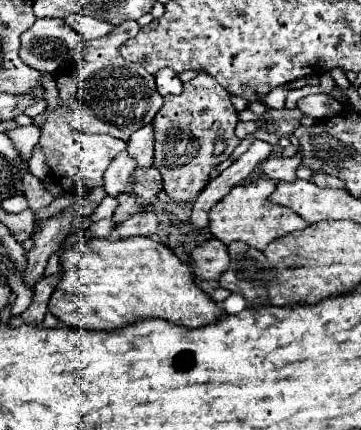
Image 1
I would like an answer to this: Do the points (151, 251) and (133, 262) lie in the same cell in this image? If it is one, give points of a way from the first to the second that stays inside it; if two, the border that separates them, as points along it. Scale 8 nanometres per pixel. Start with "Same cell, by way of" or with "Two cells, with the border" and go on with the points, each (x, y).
Same cell, by way of (142, 259)

